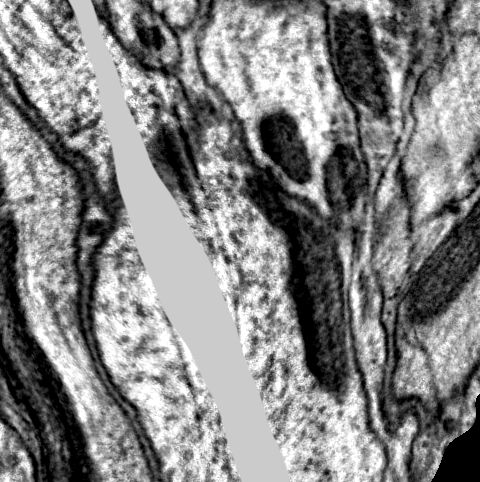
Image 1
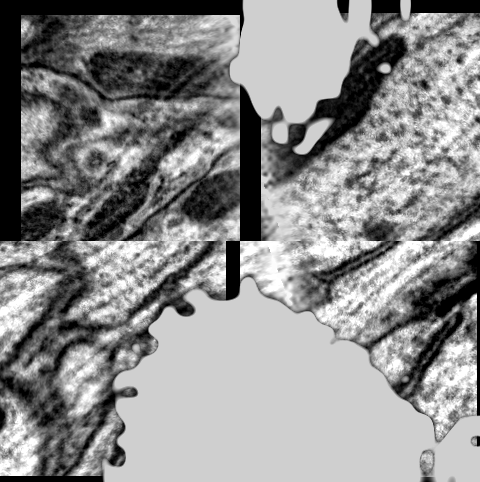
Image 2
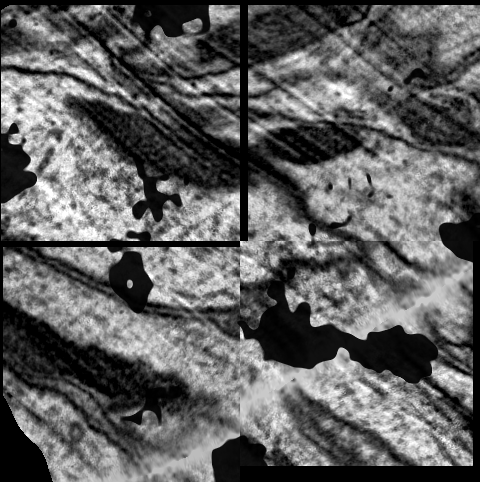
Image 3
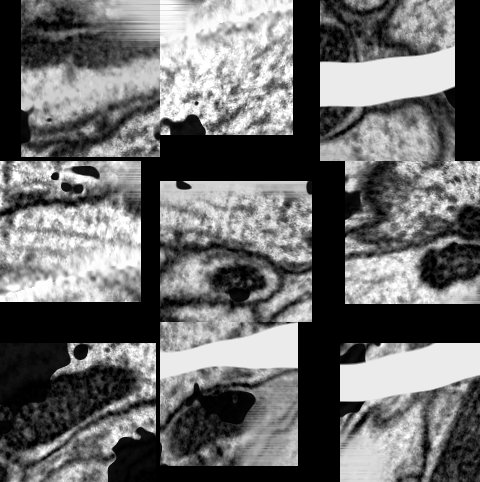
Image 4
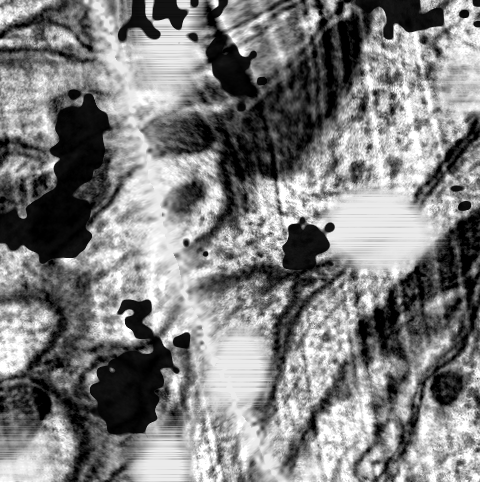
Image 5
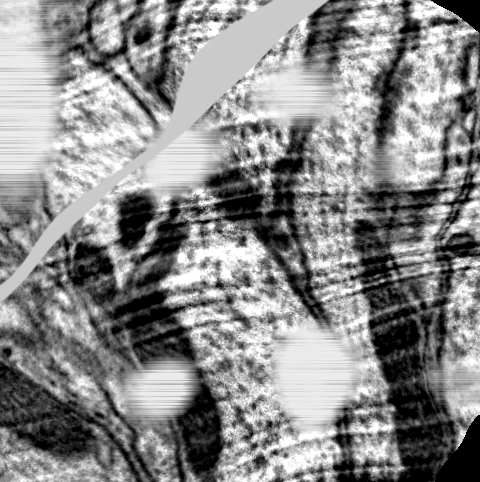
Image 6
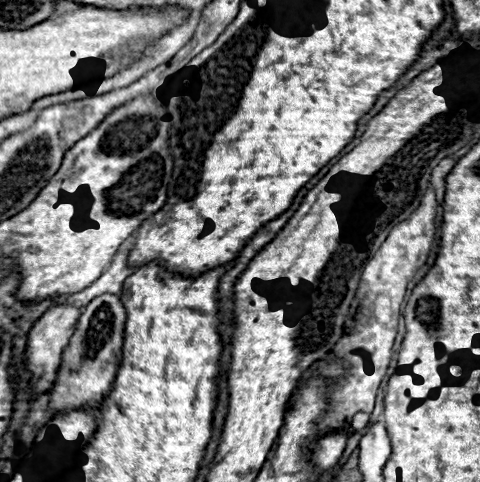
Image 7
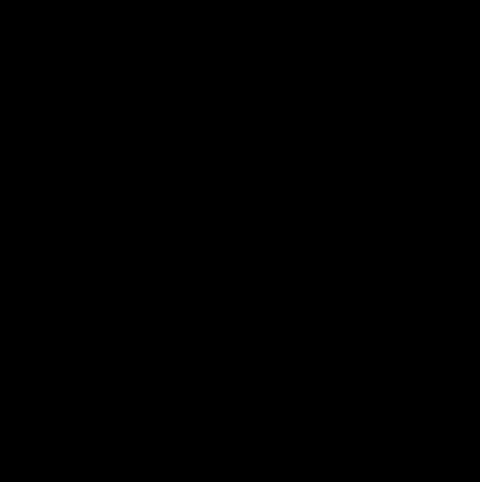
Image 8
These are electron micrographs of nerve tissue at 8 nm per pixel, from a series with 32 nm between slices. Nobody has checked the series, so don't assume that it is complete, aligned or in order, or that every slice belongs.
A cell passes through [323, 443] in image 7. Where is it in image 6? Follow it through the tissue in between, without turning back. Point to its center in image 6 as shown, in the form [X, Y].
[472, 73]

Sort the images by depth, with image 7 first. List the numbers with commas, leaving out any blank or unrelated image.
7, 4, 1, 6, 5, 3, 2

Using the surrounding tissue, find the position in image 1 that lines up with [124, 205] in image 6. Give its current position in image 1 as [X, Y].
[290, 127]

